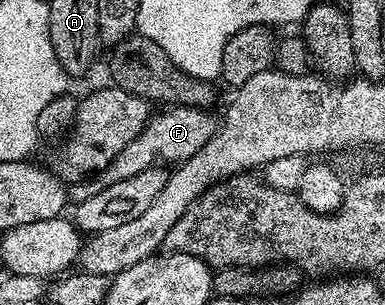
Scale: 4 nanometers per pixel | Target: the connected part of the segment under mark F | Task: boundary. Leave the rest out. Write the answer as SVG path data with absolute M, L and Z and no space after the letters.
M176 105L168 106L159 111L161 112L157 114L154 112L148 118L141 133L133 141L125 145L120 153L117 153L117 157L109 163L106 169L94 176L95 181L75 183L68 186L69 199L72 204L89 201L89 197L101 193L102 190L128 177L136 176L137 173L143 172L145 168L154 166L155 157L161 158L158 159L161 161L180 163L188 160L191 156L195 156L208 143L211 136L211 128L209 129L209 116L211 115L208 110Z

